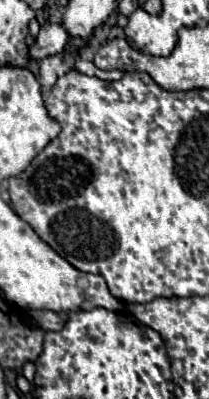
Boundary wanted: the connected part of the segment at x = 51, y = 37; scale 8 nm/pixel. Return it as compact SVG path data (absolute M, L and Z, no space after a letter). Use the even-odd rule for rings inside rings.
M41 25L41 31L39 35L35 37L35 43L29 45L29 59L43 59L43 57L49 57L49 55L57 55L65 49L69 41L69 35L67 31L61 27L61 25Z

